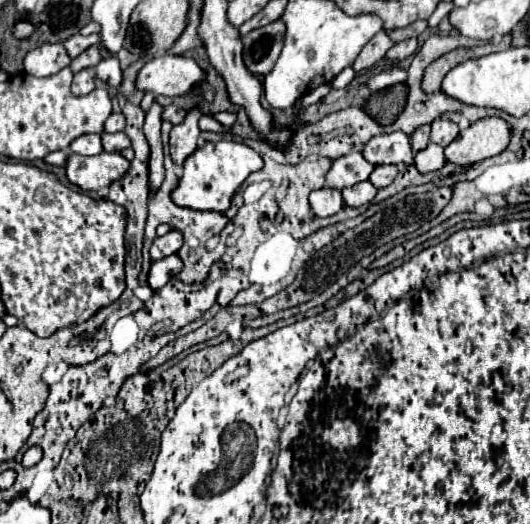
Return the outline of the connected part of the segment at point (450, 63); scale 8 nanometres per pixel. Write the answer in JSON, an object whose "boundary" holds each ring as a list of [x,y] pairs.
{"boundary":[[[505,35],[499,45],[485,43],[485,45],[479,45],[479,47],[471,47],[471,49],[455,49],[455,51],[449,51],[447,55],[441,55],[439,59],[435,59],[425,69],[423,79],[421,79],[421,89],[427,95],[437,93],[441,89],[441,81],[447,75],[449,69],[453,69],[455,65],[459,65],[459,63],[463,63],[467,59],[479,59],[479,57],[489,55],[489,53],[495,53],[495,51],[505,51],[505,49],[509,49],[509,45],[511,45],[511,35]]]}

